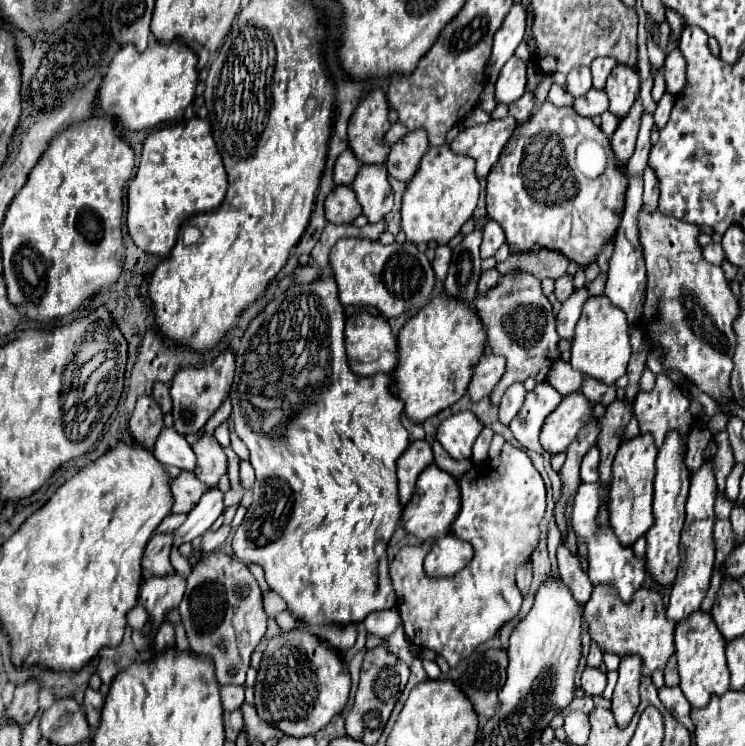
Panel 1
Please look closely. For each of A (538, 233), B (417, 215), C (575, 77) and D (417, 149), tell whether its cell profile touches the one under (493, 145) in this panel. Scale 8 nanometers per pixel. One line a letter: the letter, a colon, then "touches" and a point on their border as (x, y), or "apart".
A: touches (501, 150)
B: touches (469, 156)
C: apart
D: apart

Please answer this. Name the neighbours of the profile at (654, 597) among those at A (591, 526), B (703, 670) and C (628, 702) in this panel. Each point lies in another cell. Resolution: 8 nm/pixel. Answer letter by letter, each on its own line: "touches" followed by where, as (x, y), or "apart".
A: touches (617, 593)
B: touches (673, 640)
C: touches (641, 660)

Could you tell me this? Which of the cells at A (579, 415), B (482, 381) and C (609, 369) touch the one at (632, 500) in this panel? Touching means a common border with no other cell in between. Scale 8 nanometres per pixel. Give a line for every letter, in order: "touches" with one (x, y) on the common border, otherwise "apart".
A: apart
B: apart
C: apart

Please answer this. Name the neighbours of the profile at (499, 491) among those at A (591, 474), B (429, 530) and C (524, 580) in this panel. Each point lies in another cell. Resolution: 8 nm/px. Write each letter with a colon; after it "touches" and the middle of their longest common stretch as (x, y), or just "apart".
A: apart
B: touches (452, 535)
C: touches (516, 580)

